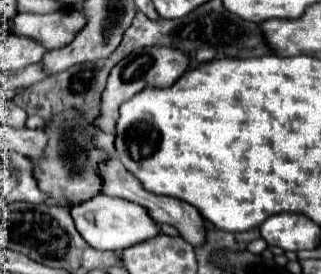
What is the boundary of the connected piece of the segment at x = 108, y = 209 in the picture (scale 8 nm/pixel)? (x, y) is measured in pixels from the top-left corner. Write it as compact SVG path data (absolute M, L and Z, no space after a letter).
M99 194L87 202L79 202L79 204L71 206L71 216L73 216L77 232L95 250L113 250L113 252L125 250L133 244L153 238L159 232L159 226L153 222L153 218L147 214L147 210L139 208L133 202L127 202L121 198L111 198L105 194Z

